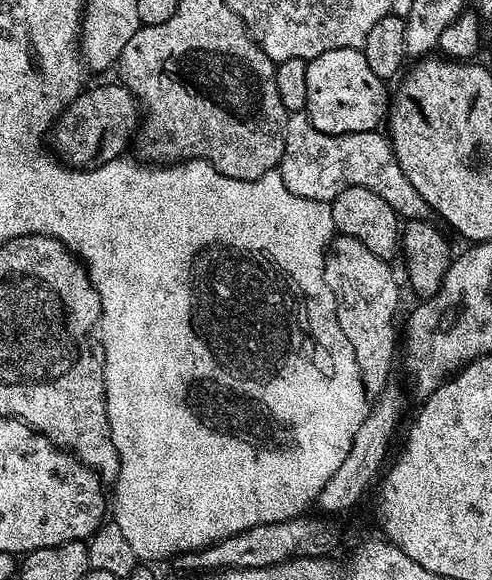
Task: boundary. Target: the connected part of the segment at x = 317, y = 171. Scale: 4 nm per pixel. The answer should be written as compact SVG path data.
M290 114L279 164L279 181L298 197L322 201L332 201L348 187L371 189L371 193L379 193L402 220L428 220L431 215L427 201L419 197L415 185L411 185L403 169L399 169L393 146L380 130L328 135L319 133L319 129L311 125L308 115Z

